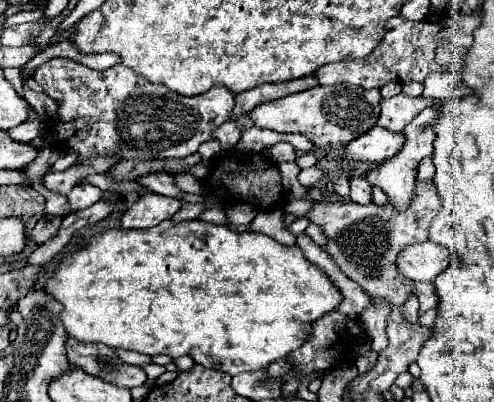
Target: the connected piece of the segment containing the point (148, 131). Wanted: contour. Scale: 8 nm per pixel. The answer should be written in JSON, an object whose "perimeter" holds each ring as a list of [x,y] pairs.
{"perimeter":[[[53,58],[39,66],[33,74],[35,82],[45,88],[45,92],[59,104],[57,118],[47,122],[47,132],[57,132],[55,140],[69,146],[79,154],[79,162],[87,162],[97,154],[117,156],[121,160],[153,160],[153,158],[185,158],[195,154],[201,142],[211,138],[211,132],[231,118],[235,94],[223,86],[215,86],[205,94],[181,96],[167,86],[147,82],[141,74],[127,70],[123,64],[117,64],[109,70],[91,70],[69,58]]]}

